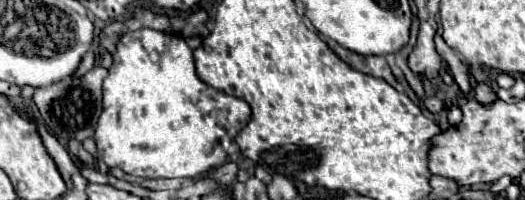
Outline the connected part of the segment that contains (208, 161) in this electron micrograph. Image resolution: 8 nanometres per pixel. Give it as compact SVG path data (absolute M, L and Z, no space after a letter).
M140 29L126 33L116 45L114 63L104 81L104 111L100 115L94 141L98 159L108 167L120 167L124 173L144 179L195 179L226 161L228 147L248 121L250 107L242 99L220 93L196 75L192 49L182 37L154 29Z

